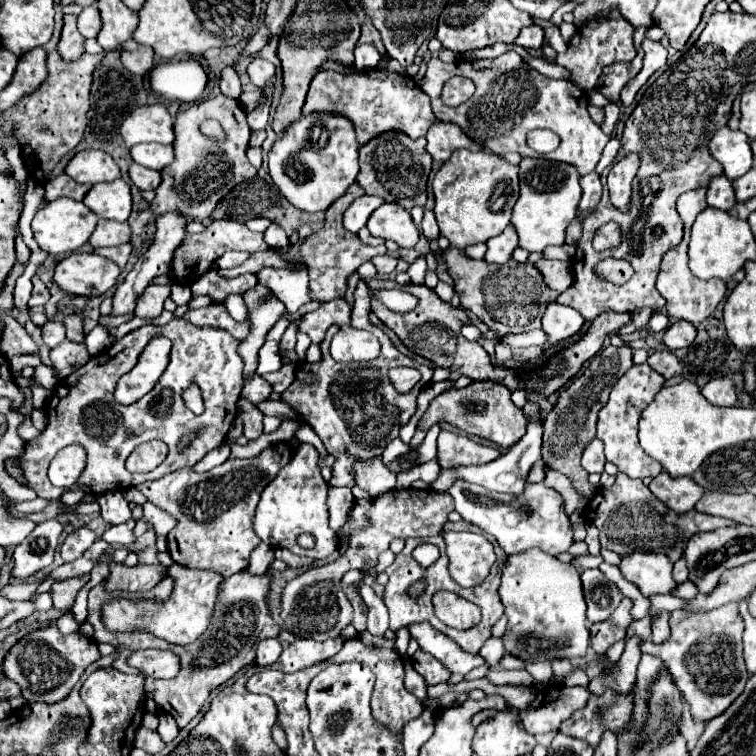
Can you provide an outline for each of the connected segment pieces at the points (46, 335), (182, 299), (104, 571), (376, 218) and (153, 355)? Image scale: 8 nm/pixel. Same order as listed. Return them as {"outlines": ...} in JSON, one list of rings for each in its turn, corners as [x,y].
{"outlines":[[[[52,320],[48,324],[42,326],[42,340],[48,348],[56,348],[60,342],[66,340],[66,332],[64,332],[64,324],[60,320]]],[[[172,284],[172,296],[170,298],[176,302],[176,306],[182,306],[182,304],[188,304],[192,294],[190,294],[190,288],[184,288],[180,284]]],[[[100,564],[100,566],[94,566],[94,570],[92,570],[90,574],[92,574],[92,578],[90,578],[90,582],[88,582],[88,584],[90,584],[90,588],[92,588],[92,586],[96,586],[96,584],[104,582],[104,580],[110,576],[110,568]]],[[[382,204],[370,216],[368,230],[372,236],[396,242],[400,248],[414,248],[420,236],[410,214],[398,204]]],[[[156,336],[144,348],[138,358],[138,364],[118,380],[114,398],[120,404],[134,404],[144,394],[148,394],[156,382],[160,380],[162,372],[168,366],[170,342],[164,336]]]]}

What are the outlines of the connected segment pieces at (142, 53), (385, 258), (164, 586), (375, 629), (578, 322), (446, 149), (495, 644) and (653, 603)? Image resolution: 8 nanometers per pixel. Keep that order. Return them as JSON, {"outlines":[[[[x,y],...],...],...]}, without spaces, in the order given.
{"outlines":[[[[128,40],[128,44],[124,44],[124,52],[122,56],[122,64],[124,68],[128,68],[134,74],[148,74],[154,68],[154,52],[148,46],[142,46],[134,40]]],[[[378,255],[372,260],[377,272],[392,272],[397,265],[397,259],[388,255]]],[[[164,576],[154,588],[150,588],[148,592],[142,592],[144,596],[142,598],[136,598],[136,596],[132,596],[134,600],[166,600],[170,594],[172,594],[172,584],[174,582],[174,578],[172,576]]],[[[360,586],[358,590],[362,602],[368,606],[368,632],[374,636],[384,636],[388,630],[388,608],[382,602],[382,598],[376,596],[376,592],[370,586]]],[[[558,302],[548,304],[546,314],[542,318],[542,328],[548,336],[544,342],[544,350],[558,344],[558,342],[564,342],[564,340],[576,336],[580,332],[582,324],[584,324],[584,318],[574,308],[562,306]]],[[[438,122],[434,124],[428,134],[428,146],[426,150],[432,154],[434,160],[440,160],[440,162],[446,162],[454,150],[460,150],[460,148],[466,148],[466,150],[484,150],[484,146],[480,146],[478,142],[470,140],[456,124],[444,124],[444,122]]],[[[490,638],[490,640],[486,640],[484,646],[482,646],[482,650],[480,650],[480,656],[488,664],[496,666],[500,662],[500,658],[504,656],[504,642],[502,642],[502,638]]],[[[654,594],[654,596],[648,596],[650,600],[650,616],[656,614],[656,612],[662,612],[662,610],[684,610],[684,600],[672,596],[672,594]]]]}

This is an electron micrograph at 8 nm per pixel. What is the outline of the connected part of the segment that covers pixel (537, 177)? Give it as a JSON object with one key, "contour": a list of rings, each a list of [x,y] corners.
{"contour":[[[522,158],[520,160],[520,198],[514,206],[512,224],[520,238],[520,248],[530,252],[542,252],[546,246],[562,246],[564,234],[576,216],[578,202],[582,198],[580,172],[572,164],[544,160],[544,158]]]}

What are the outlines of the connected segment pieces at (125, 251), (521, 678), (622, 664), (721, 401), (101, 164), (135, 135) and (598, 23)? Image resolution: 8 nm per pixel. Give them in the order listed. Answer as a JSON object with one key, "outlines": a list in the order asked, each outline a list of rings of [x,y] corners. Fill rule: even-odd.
{"outlines":[[[[122,244],[122,246],[114,246],[114,248],[96,248],[94,250],[94,254],[100,254],[104,258],[116,262],[120,268],[126,266],[130,252],[132,252],[132,246],[130,244]]],[[[492,668],[488,672],[488,680],[494,684],[520,684],[520,686],[530,686],[532,676],[526,670],[498,670]]],[[[636,636],[628,638],[620,662],[612,670],[604,672],[602,676],[592,678],[588,684],[588,690],[594,692],[596,696],[604,694],[608,688],[614,692],[620,692],[620,694],[628,694],[636,680],[636,666],[642,656],[640,644],[642,644],[642,638],[636,638]]],[[[718,378],[718,380],[708,382],[702,388],[702,394],[714,406],[734,406],[736,404],[736,392],[734,392],[734,384],[730,378]]],[[[82,150],[66,166],[66,174],[80,184],[98,184],[120,178],[120,168],[100,150]]],[[[164,104],[140,106],[128,114],[124,120],[120,134],[128,148],[140,142],[160,142],[172,144],[174,142],[174,118],[166,110]]],[[[614,12],[610,20],[590,20],[586,26],[580,28],[578,36],[570,40],[568,52],[557,54],[555,62],[572,72],[570,80],[576,86],[580,86],[584,92],[590,92],[594,90],[596,80],[604,66],[614,62],[630,62],[636,56],[632,34],[634,34],[634,28],[618,12]]]]}

